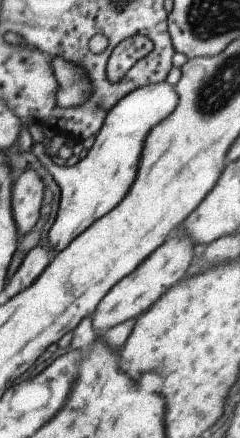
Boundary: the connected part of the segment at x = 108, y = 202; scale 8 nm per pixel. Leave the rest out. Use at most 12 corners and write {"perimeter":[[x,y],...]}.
{"perimeter":[[165,81],[109,109],[92,146],[55,165],[60,189],[45,240],[52,255],[119,204],[146,132],[175,108]]}

